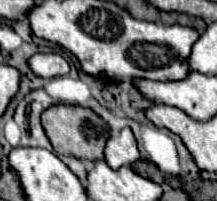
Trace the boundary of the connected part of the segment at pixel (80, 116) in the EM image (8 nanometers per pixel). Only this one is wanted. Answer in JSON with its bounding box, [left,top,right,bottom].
[41,104,109,162]

